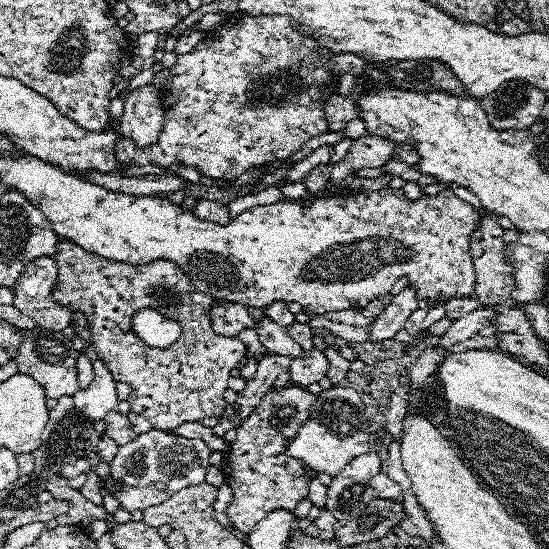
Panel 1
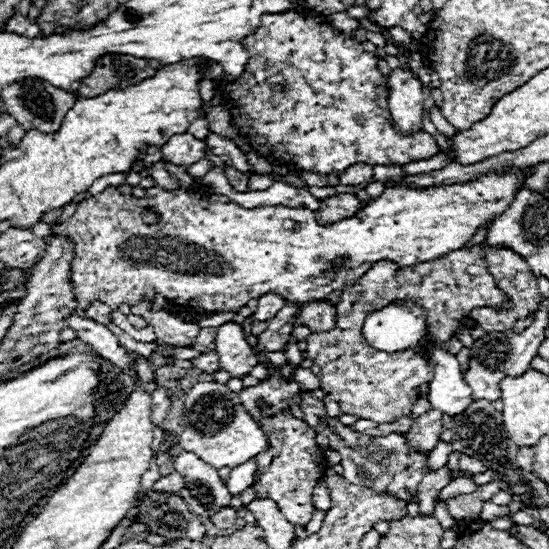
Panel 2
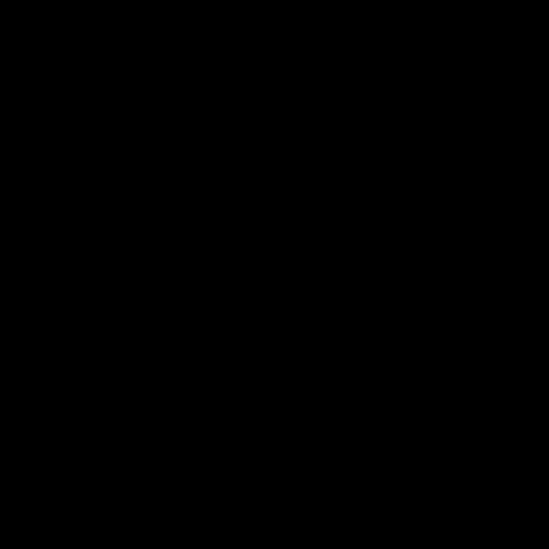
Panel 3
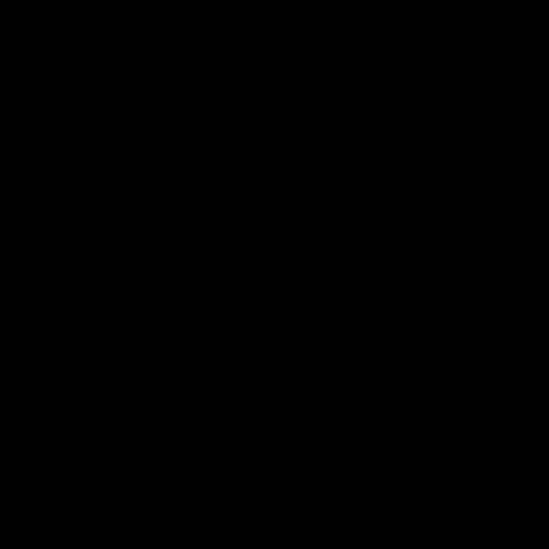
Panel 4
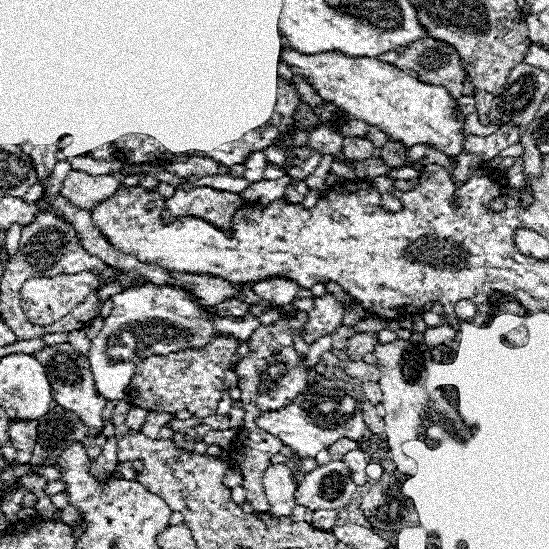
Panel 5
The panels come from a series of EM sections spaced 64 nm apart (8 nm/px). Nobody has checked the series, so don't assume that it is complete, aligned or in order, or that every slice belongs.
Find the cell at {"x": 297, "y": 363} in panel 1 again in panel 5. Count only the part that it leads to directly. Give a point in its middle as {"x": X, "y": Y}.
{"x": 326, "y": 317}

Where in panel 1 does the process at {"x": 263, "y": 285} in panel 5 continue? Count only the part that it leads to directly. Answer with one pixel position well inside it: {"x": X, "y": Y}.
{"x": 278, "y": 311}

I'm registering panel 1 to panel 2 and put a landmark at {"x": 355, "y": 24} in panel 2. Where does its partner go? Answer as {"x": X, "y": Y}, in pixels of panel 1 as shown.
{"x": 193, "y": 24}

